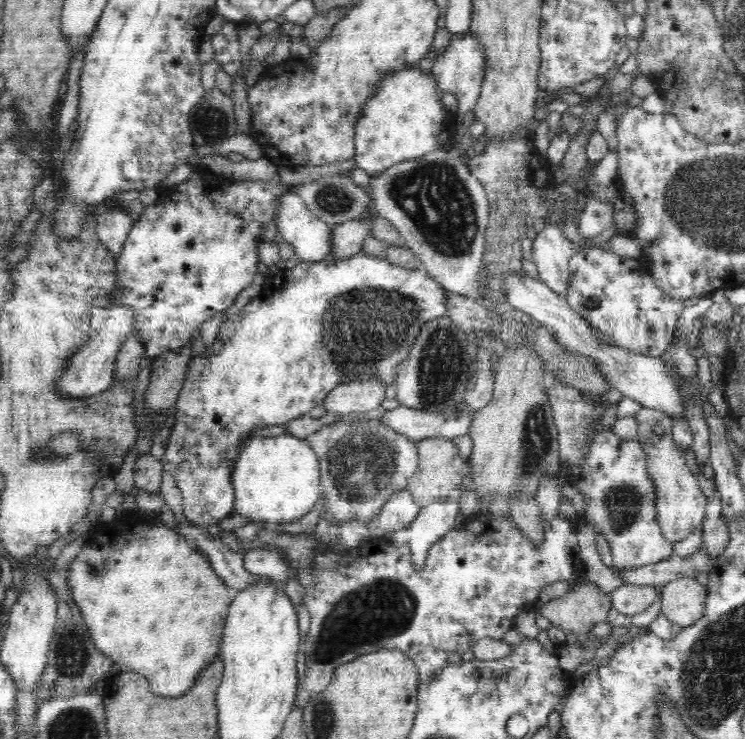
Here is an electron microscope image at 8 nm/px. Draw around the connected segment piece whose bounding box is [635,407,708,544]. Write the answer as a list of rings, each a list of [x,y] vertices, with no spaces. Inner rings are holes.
[[[643,407],[635,414],[638,419],[638,441],[646,453],[648,475],[656,487],[656,518],[662,535],[673,544],[688,538],[703,524],[708,498],[700,491],[698,481],[686,465],[680,449],[673,439],[671,430],[673,418],[666,413]]]

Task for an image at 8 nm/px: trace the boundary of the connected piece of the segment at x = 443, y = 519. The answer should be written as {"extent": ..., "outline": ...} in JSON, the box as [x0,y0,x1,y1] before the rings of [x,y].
{"extent":[388,495,459,571],"outline":[[[456,495],[434,500],[421,506],[418,516],[406,528],[388,536],[394,546],[406,545],[411,550],[412,567],[422,571],[432,546],[455,528],[454,518],[459,511]]]}

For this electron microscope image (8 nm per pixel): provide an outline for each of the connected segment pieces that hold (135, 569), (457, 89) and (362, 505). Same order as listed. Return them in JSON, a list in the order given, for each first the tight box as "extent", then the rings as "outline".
[{"extent":[68,508,237,696],"outline":[[[142,508],[133,511],[132,515],[133,523],[154,528],[136,526],[118,536],[118,544],[110,544],[108,548],[86,544],[69,565],[68,584],[72,600],[80,608],[94,646],[100,652],[114,662],[126,664],[130,670],[144,674],[154,694],[180,696],[196,684],[196,676],[219,656],[224,622],[227,622],[237,592],[222,583],[210,567],[208,557],[200,556],[201,552],[180,532],[168,530],[161,517],[144,514]]]},{"extent":[432,31,486,127],"outline":[[[468,31],[461,37],[452,36],[448,47],[432,61],[432,75],[442,93],[450,93],[458,99],[458,111],[453,115],[455,127],[460,125],[460,120],[467,112],[473,111],[480,99],[486,67],[484,56],[484,47],[480,47],[480,41]]]},{"extent":[305,421,419,526],"outline":[[[378,421],[332,423],[305,440],[319,460],[321,493],[326,502],[322,518],[333,518],[340,526],[348,519],[367,524],[392,494],[407,488],[408,477],[414,474],[419,463],[416,441]]]}]

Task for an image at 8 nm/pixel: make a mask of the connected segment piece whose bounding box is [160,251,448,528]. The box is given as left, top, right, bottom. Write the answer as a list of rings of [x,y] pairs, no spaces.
[[[362,251],[354,253],[345,259],[337,259],[330,256],[330,258],[317,263],[300,261],[290,269],[279,269],[276,273],[271,274],[266,279],[259,294],[252,297],[241,311],[230,318],[224,319],[219,326],[214,346],[207,348],[203,355],[194,356],[190,360],[184,386],[182,386],[180,396],[178,396],[178,400],[173,406],[172,413],[175,416],[175,423],[170,430],[165,432],[167,449],[160,462],[162,463],[163,470],[166,470],[174,477],[182,493],[184,519],[189,520],[194,526],[210,528],[210,525],[219,523],[220,520],[228,517],[228,512],[233,512],[234,493],[231,483],[233,460],[237,457],[239,450],[245,447],[243,444],[254,437],[250,433],[252,430],[276,424],[286,424],[290,420],[309,414],[310,410],[315,406],[321,405],[327,394],[339,384],[354,380],[366,380],[368,377],[377,377],[377,380],[381,380],[386,387],[395,382],[398,364],[411,354],[411,349],[415,344],[414,340],[416,340],[420,328],[424,324],[428,324],[430,320],[447,316],[446,292],[447,290],[440,283],[436,282],[423,268],[406,269],[386,259],[380,259]]]

